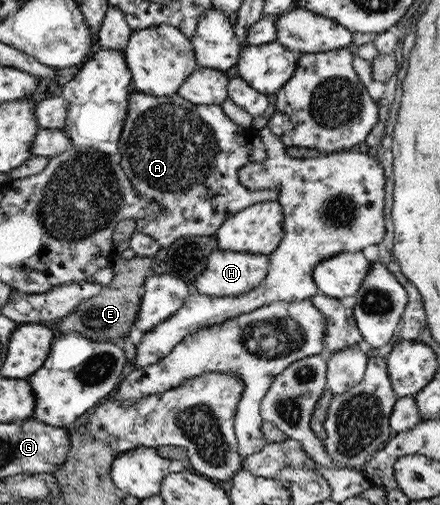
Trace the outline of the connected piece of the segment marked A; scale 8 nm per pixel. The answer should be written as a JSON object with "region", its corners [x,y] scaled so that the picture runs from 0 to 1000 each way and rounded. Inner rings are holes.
{"region":[[[300,178],[293,198],[293,222],[286,224],[282,261],[277,261],[273,275],[273,301],[277,309],[275,329],[300,356],[305,376],[309,376],[314,384],[327,388],[327,392],[341,392],[341,396],[359,400],[364,412],[368,412],[368,418],[364,418],[359,426],[336,426],[325,434],[316,434],[307,455],[345,469],[366,491],[382,491],[382,487],[389,487],[393,479],[400,479],[400,475],[414,471],[414,467],[489,465],[493,455],[502,451],[502,446],[514,440],[514,434],[527,430],[532,422],[545,420],[545,416],[586,400],[632,398],[632,390],[636,388],[627,374],[568,376],[559,366],[550,366],[545,339],[573,321],[586,323],[605,319],[611,313],[609,295],[602,283],[591,277],[589,261],[582,261],[582,289],[577,289],[577,261],[573,261],[573,253],[550,253],[550,250],[532,246],[532,242],[505,222],[500,208],[450,208],[402,186],[384,192],[361,192],[359,188],[314,184]]]}

